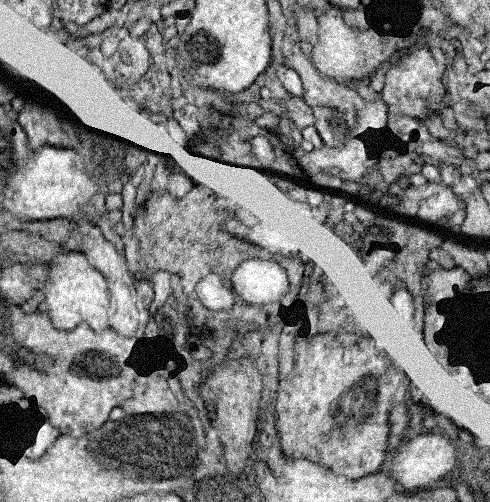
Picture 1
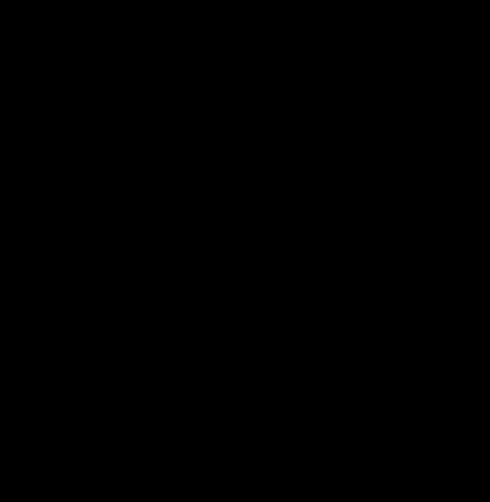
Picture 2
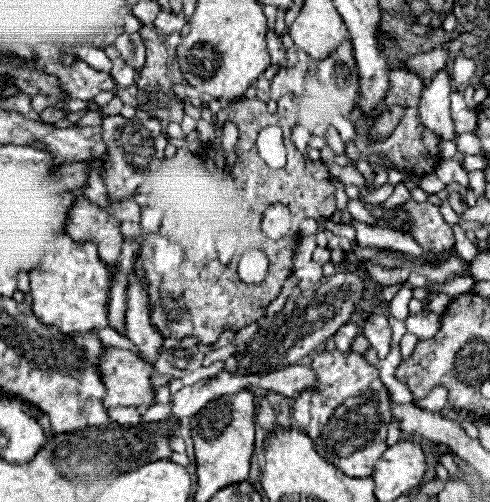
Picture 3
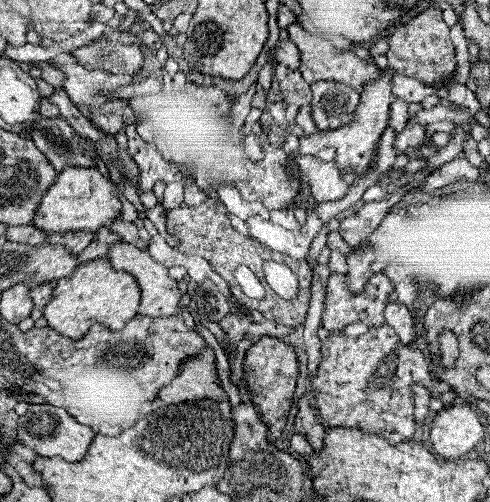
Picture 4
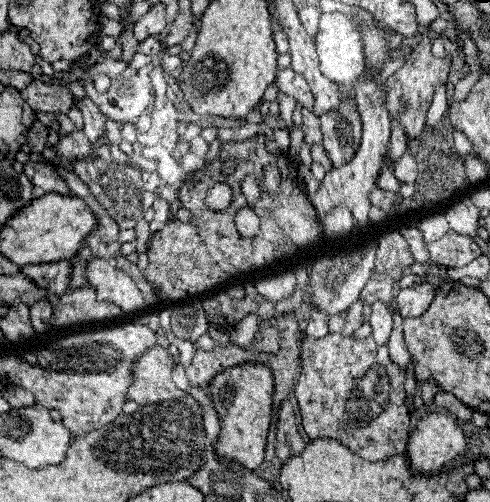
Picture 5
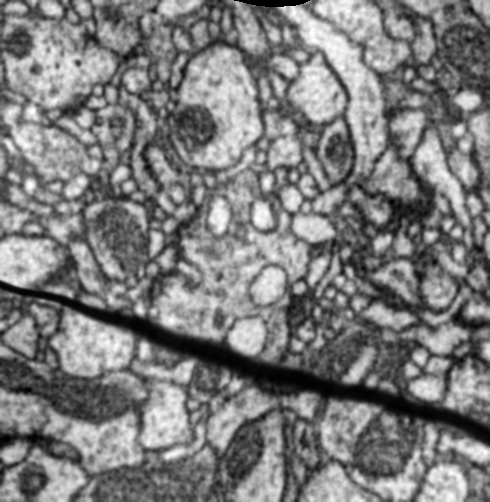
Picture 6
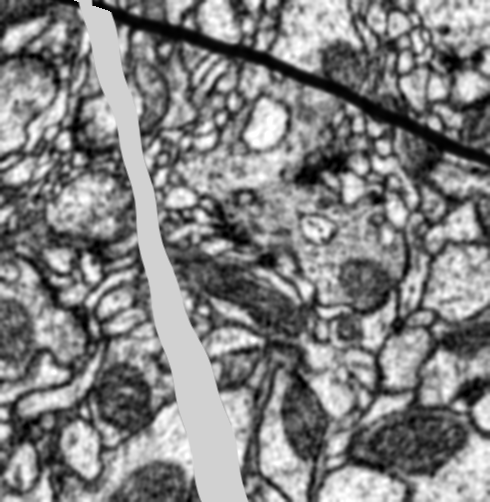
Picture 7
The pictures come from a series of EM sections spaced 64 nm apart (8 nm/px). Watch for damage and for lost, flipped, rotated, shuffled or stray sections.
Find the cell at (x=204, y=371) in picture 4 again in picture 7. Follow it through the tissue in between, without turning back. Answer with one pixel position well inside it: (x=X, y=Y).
(x=399, y=358)

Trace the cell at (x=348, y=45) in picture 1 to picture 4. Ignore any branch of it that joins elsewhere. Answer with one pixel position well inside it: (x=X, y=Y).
(x=358, y=14)

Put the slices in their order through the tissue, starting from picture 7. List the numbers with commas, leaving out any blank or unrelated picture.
7, 3, 6, 5, 1, 4

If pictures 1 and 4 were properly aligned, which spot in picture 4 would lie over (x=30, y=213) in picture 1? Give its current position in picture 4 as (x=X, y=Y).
(x=47, y=227)

